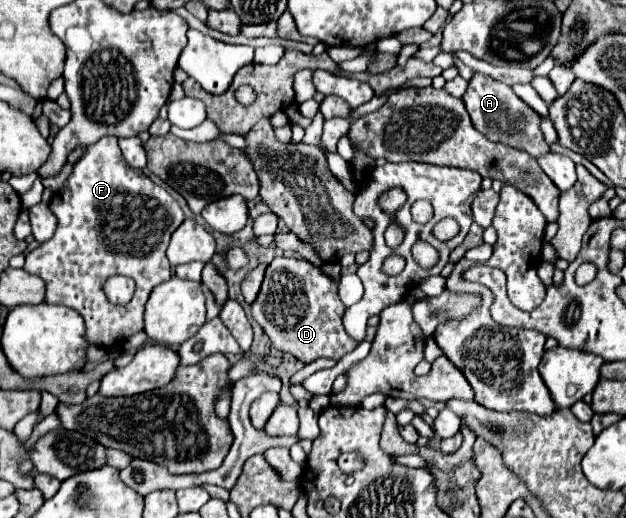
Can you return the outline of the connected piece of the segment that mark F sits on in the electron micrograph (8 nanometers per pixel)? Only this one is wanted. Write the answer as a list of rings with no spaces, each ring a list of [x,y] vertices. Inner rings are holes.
[[[104,136],[96,144],[84,148],[84,154],[74,164],[74,170],[68,176],[64,188],[54,194],[50,208],[58,218],[58,228],[48,242],[26,254],[24,270],[40,276],[46,282],[48,304],[68,306],[84,318],[90,344],[100,348],[122,346],[130,336],[144,328],[144,304],[152,288],[172,276],[172,266],[166,258],[166,248],[172,232],[184,220],[180,204],[162,186],[154,184],[142,170],[136,170],[126,164],[118,148],[116,136]],[[114,274],[128,276],[136,282],[134,298],[126,306],[110,304],[102,292],[102,284]]]

